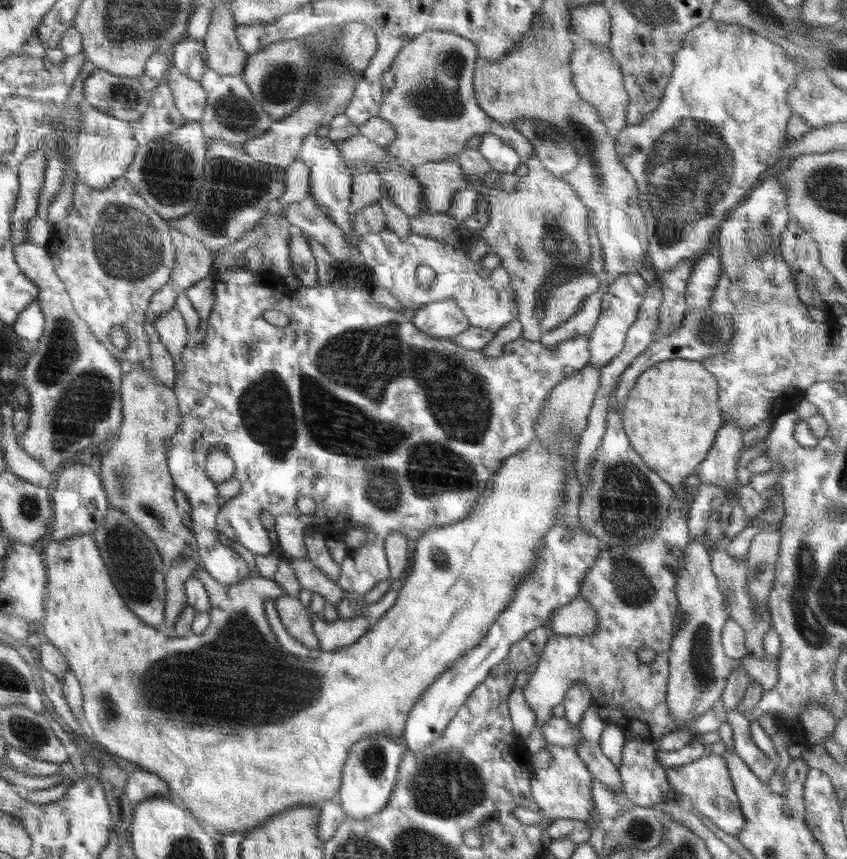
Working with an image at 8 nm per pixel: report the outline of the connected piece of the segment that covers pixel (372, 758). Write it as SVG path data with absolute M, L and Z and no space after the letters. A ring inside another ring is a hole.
M372 734L353 744L343 766L341 785L335 796L345 817L360 820L376 814L387 805L390 793L396 784L402 754L406 750L403 734L401 736Z

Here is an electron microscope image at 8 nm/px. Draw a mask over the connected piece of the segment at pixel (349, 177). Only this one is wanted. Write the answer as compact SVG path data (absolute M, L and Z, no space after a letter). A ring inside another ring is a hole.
M316 131L306 135L298 159L304 161L310 168L310 196L315 200L317 207L342 231L351 233L351 216L349 213L352 203L353 173L342 160L337 143L328 137L319 137Z

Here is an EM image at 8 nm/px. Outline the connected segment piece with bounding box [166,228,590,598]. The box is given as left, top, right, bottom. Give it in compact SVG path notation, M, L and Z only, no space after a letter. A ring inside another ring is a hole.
M382 228L382 231L376 232L376 234L361 235L361 241L357 244L357 248L359 249L359 253L361 254L363 262L367 267L369 285L377 286L378 288L385 288L388 292L390 292L390 294L392 294L395 300L397 300L401 304L401 306L403 306L403 308L406 308L406 312L398 311L396 309L391 310L391 308L383 307L382 304L377 303L371 297L369 293L369 287L364 287L363 281L357 280L357 274L354 274L354 270L352 270L352 264L349 259L338 262L336 267L336 276L334 276L334 280L332 280L332 282L328 286L316 284L312 287L300 286L300 288L295 290L288 286L288 283L284 280L284 278L282 278L280 274L265 269L263 266L263 259L262 268L260 268L260 270L245 270L240 264L237 268L231 268L230 270L225 270L224 272L214 270L211 273L211 276L213 279L213 283L215 284L215 303L214 307L212 307L212 310L210 311L209 317L207 318L206 336L198 344L188 345L186 348L184 348L184 350L182 350L181 359L183 362L183 372L180 372L180 374L182 374L181 380L180 376L179 378L176 378L175 386L171 387L173 393L177 396L179 402L179 409L181 410L182 415L181 426L178 427L178 430L176 430L176 434L172 434L172 439L168 439L168 447L166 447L166 464L169 466L169 472L172 477L173 483L175 484L175 489L180 489L180 491L182 491L182 493L186 495L186 499L188 499L190 504L192 504L192 502L194 502L194 496L192 496L194 492L198 492L198 490L202 490L202 492L206 490L206 492L208 492L208 488L217 488L217 485L214 484L214 481L210 480L210 478L208 478L208 475L206 475L205 462L209 450L214 448L215 445L220 445L226 449L227 454L230 456L230 458L232 458L232 460L234 460L234 477L239 484L238 496L235 496L234 498L231 498L229 501L227 501L226 504L224 504L224 506L219 509L218 514L215 518L217 530L221 532L221 534L225 534L229 538L230 542L238 542L238 544L242 544L244 548L248 548L248 550L251 550L251 552L254 554L268 555L270 552L272 552L271 542L269 541L269 530L263 525L262 521L262 515L268 513L275 518L275 531L277 532L278 544L274 546L274 554L276 556L283 556L283 560L286 559L288 561L291 561L300 560L305 557L304 546L302 544L302 530L304 530L304 528L306 527L311 527L312 525L317 524L321 527L331 528L331 530L334 530L334 532L341 532L343 534L353 528L362 528L362 530L364 530L368 534L367 541L362 544L361 548L347 551L346 558L344 558L344 560L342 560L342 564L339 565L340 577L336 581L336 584L340 585L340 588L343 589L343 592L352 592L352 594L358 594L358 596L361 596L360 598L362 598L368 591L372 590L379 582L382 582L383 580L389 578L389 565L385 556L385 540L387 535L391 533L391 530L397 530L398 532L401 532L407 539L414 539L416 541L422 536L422 534L424 534L429 528L432 528L433 526L446 526L447 524L458 522L459 520L462 520L463 518L466 518L469 514L471 514L473 508L476 506L478 498L480 498L480 496L482 496L482 493L484 493L484 490L486 490L486 483L488 482L488 479L492 475L494 475L498 471L498 469L500 469L502 462L506 458L516 455L518 452L524 451L531 443L534 442L534 440L536 440L536 425L538 425L539 416L541 416L541 412L543 412L543 404L545 404L545 400L547 400L547 398L549 397L550 392L553 392L553 388L558 383L561 383L565 378L569 378L575 372L578 372L578 369L586 366L590 358L589 334L580 335L576 338L565 340L564 342L561 342L560 344L557 344L555 347L552 348L546 348L540 342L532 342L531 340L520 338L513 340L512 343L505 344L505 347L502 349L502 354L495 357L485 355L482 349L466 349L465 347L458 345L454 342L453 339L449 339L448 337L438 338L438 336L425 335L422 331L419 331L418 328L415 327L415 324L411 322L411 314L413 314L416 310L420 310L423 305L448 298L453 298L458 301L458 308L461 308L464 316L466 316L467 320L469 320L469 323L472 326L478 326L478 328L490 330L494 334L506 323L509 323L511 320L517 318L519 310L517 309L517 303L515 302L514 287L510 282L510 275L508 274L508 271L501 264L498 265L496 268L487 269L482 263L476 263L476 250L470 250L470 248L468 248L468 245L470 246L470 243L486 243L475 237L476 234L477 232L474 232L473 238L462 240L460 242L460 246L458 247L442 246L442 241L430 238L428 236L425 237L416 233L410 233L407 237L402 238L398 236L398 233L394 233L392 232L392 230L388 230L388 228ZM422 264L430 266L430 268L433 268L436 272L436 277L434 277L431 286L428 286L428 288L422 288L422 286L420 286L420 284L418 283L418 279L416 278L416 268L418 268L418 266ZM266 310L278 310L278 312L284 312L284 314L286 314L289 318L289 325L284 327L278 327L268 323L264 319L264 312L266 312ZM301 496L309 497L316 503L317 508L313 515L302 514L300 513L300 511L298 511L296 507L296 501Z

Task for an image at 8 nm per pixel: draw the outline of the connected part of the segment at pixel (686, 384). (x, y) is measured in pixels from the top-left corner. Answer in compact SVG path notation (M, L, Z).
M686 359L665 360L654 364L640 374L634 388L629 392L621 414L624 433L632 450L652 472L667 482L672 491L680 488L684 480L695 473L714 445L716 434L723 426L718 399L716 377L701 362Z

